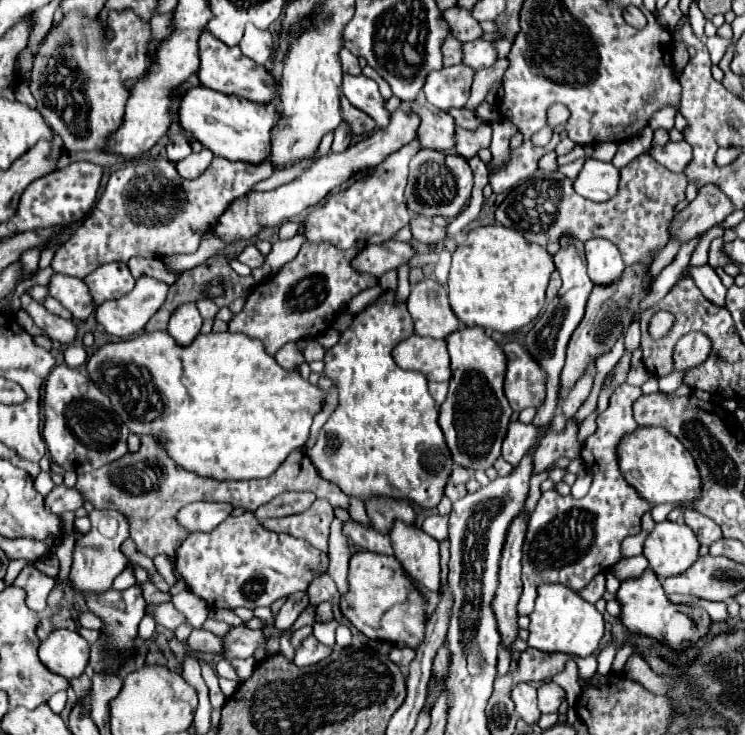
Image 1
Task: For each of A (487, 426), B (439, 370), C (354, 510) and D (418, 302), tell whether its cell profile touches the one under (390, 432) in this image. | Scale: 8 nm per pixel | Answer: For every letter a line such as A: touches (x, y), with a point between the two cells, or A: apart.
A: touches (444, 437)
B: touches (401, 367)
C: touches (357, 497)
D: touches (410, 315)

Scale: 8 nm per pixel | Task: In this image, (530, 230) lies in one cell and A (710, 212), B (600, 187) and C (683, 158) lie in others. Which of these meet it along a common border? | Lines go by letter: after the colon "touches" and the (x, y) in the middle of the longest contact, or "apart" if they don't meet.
A: touches (669, 225)
B: touches (597, 201)
C: touches (661, 164)

